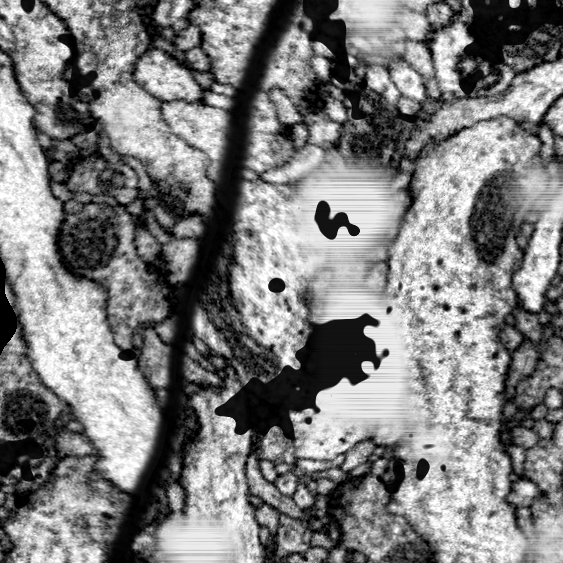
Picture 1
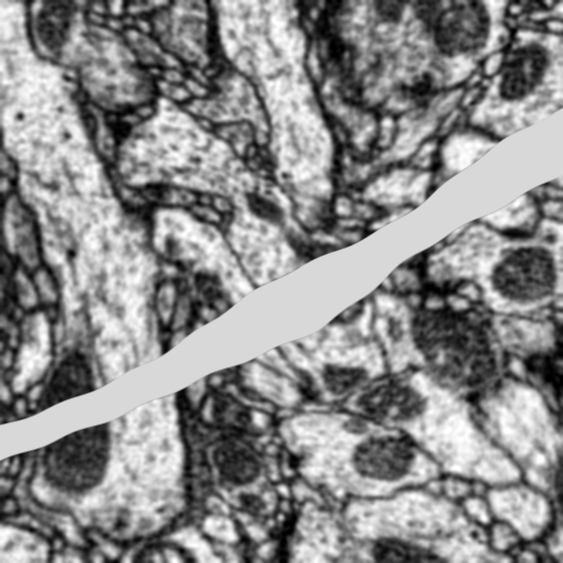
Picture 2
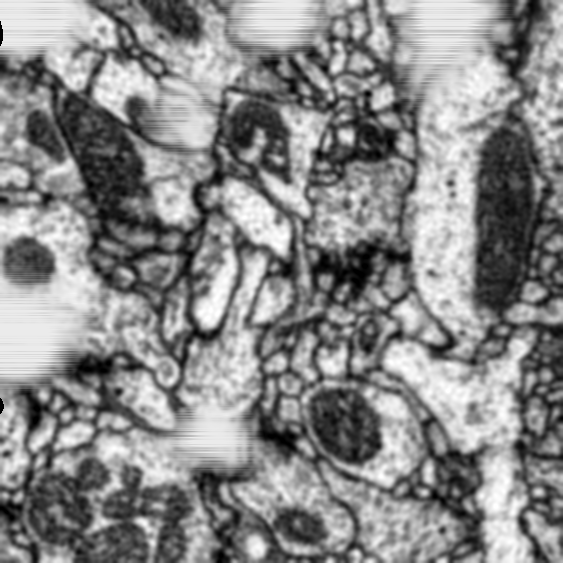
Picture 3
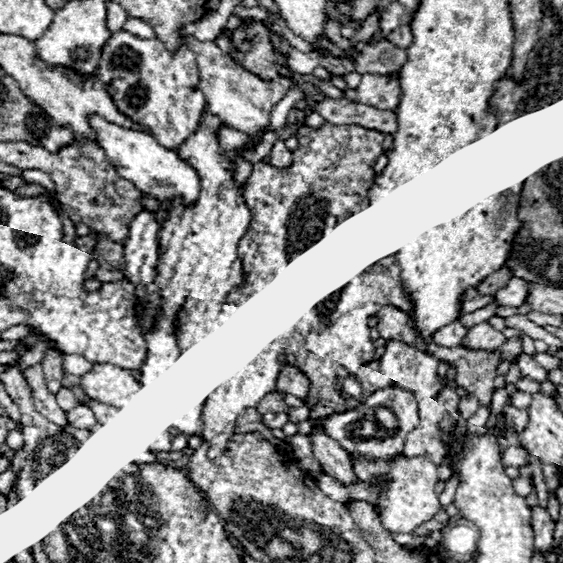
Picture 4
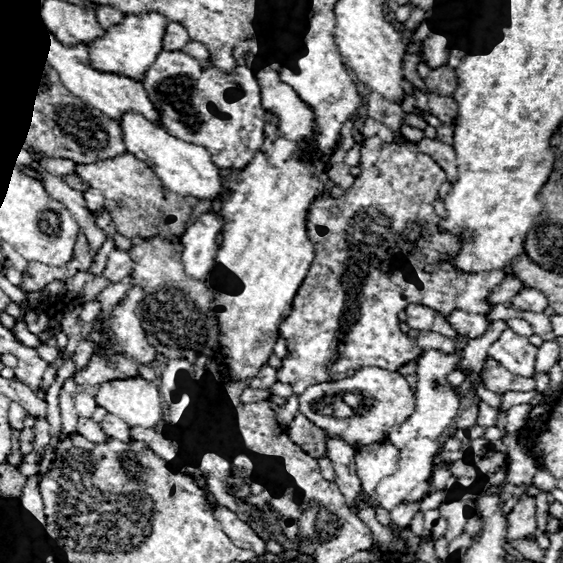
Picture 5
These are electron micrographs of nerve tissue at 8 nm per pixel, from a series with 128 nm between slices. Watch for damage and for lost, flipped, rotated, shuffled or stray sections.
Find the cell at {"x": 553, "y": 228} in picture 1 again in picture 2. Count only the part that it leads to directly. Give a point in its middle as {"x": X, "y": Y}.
{"x": 35, "y": 353}

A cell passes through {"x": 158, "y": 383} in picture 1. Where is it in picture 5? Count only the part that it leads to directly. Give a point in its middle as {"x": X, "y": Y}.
{"x": 138, "y": 401}

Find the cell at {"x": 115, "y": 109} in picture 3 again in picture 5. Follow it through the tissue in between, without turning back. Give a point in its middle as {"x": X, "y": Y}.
{"x": 128, "y": 50}

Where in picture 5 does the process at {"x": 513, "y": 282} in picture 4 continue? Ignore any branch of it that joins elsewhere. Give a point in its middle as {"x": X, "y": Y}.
{"x": 529, "y": 301}

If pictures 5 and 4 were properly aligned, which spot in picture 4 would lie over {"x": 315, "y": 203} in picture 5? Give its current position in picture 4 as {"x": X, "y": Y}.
{"x": 259, "y": 185}

